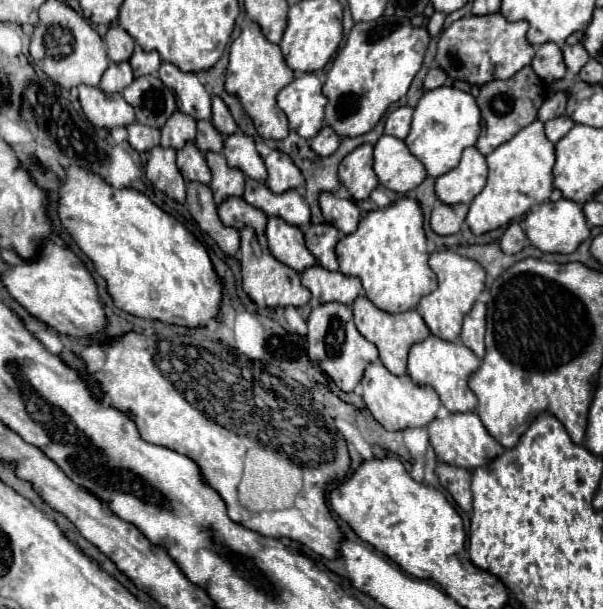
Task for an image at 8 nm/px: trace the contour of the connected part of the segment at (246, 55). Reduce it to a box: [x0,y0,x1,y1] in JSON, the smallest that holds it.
[224,23,294,141]

